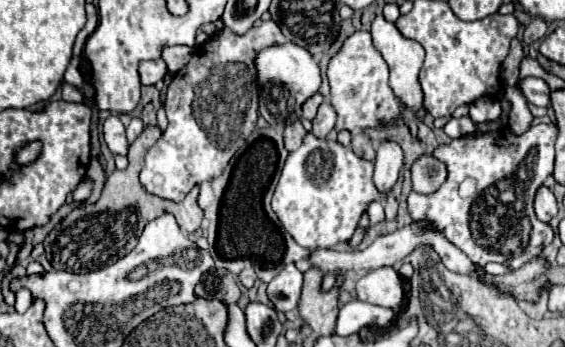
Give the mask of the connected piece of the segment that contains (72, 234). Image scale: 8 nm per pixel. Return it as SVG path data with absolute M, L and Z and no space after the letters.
M147 127L131 145L129 145L129 165L123 171L113 171L107 177L105 189L97 203L93 205L81 205L73 209L43 241L45 255L51 261L55 269L63 269L69 273L89 273L97 271L101 267L107 267L115 263L117 259L125 257L135 249L135 243L143 231L143 227L149 223L149 219L157 219L163 213L171 213L177 219L177 225L185 233L193 233L201 227L203 211L197 205L197 193L199 187L193 187L189 195L181 203L169 203L167 199L157 199L151 195L145 195L145 189L139 183L139 171L143 167L143 157L149 151L149 147L161 137L159 127Z

